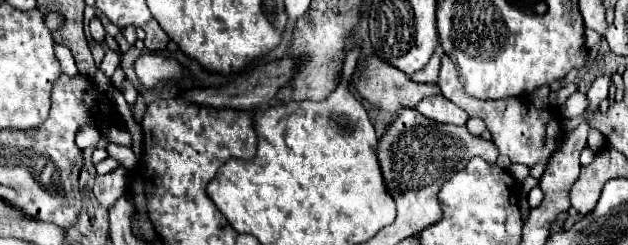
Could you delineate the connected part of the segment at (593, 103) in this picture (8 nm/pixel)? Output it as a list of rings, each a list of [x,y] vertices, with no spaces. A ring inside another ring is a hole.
[[[606,74],[606,76],[598,76],[598,78],[594,80],[592,88],[586,92],[586,96],[588,96],[588,100],[590,100],[590,106],[588,106],[590,110],[598,108],[600,100],[608,98],[608,86],[610,86],[610,76],[608,76],[608,74]]]

